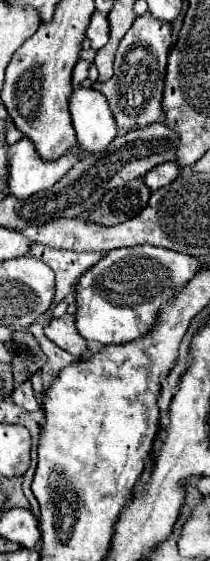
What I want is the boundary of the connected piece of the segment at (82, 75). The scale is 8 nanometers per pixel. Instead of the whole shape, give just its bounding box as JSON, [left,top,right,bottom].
[72,59,92,87]

